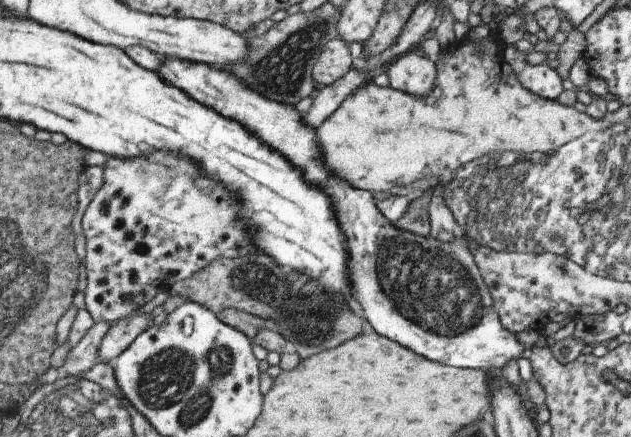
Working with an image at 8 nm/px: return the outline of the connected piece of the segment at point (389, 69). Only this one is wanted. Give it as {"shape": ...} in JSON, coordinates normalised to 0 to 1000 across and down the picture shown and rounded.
{"shape":[[[650,114],[647,124],[634,128],[628,142],[615,146],[609,165],[615,174],[618,201],[672,224],[691,197],[694,146],[685,142],[678,128],[666,128]]]}

